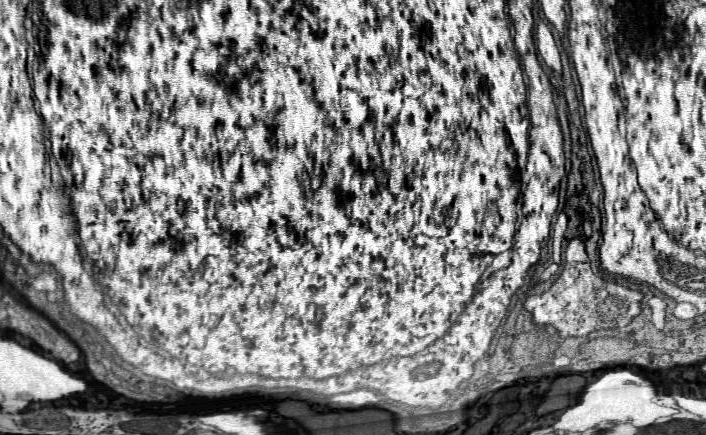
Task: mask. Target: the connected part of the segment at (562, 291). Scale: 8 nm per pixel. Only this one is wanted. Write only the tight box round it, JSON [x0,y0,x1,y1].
[523,238,641,338]

